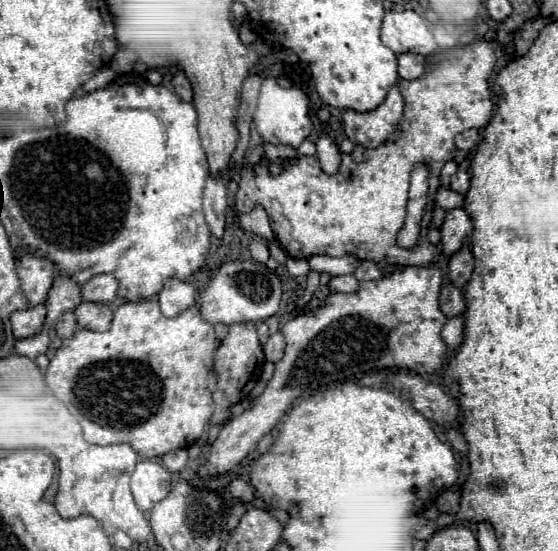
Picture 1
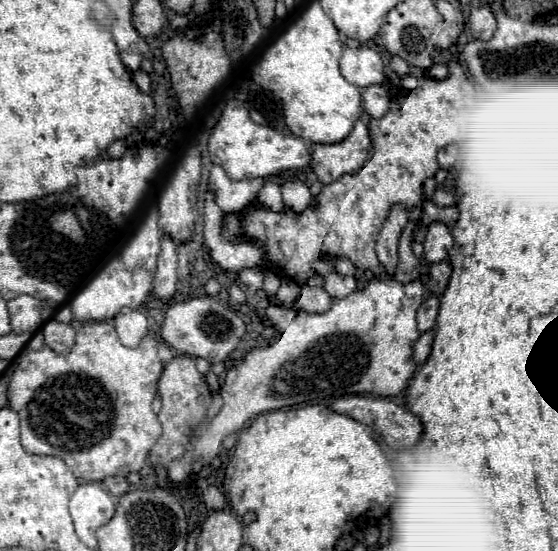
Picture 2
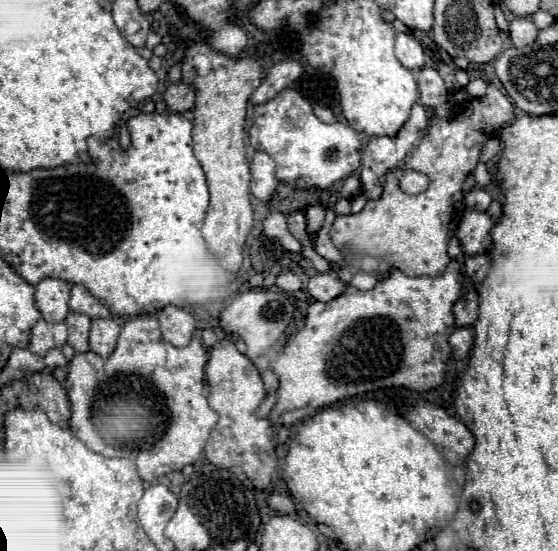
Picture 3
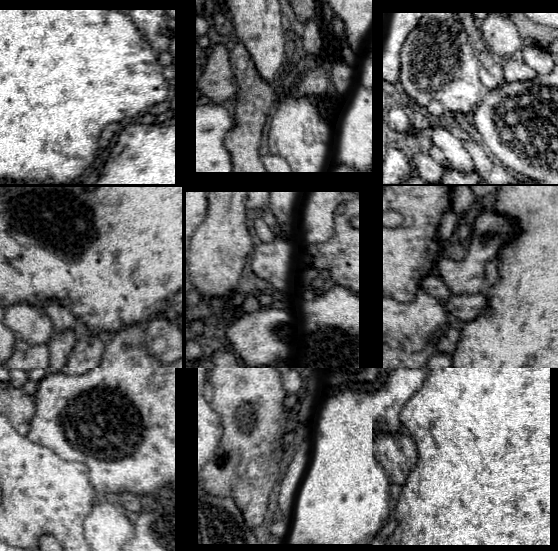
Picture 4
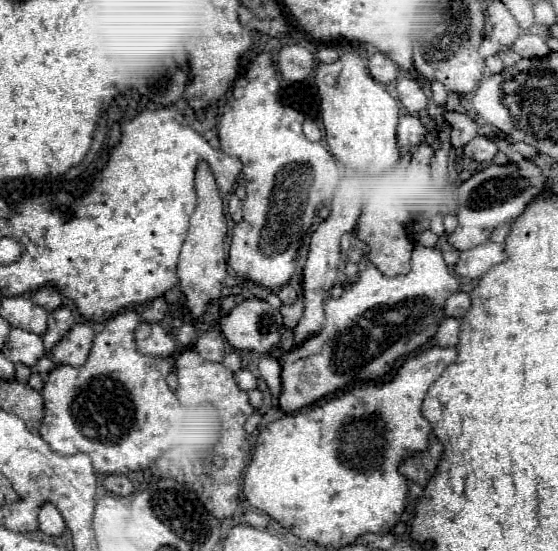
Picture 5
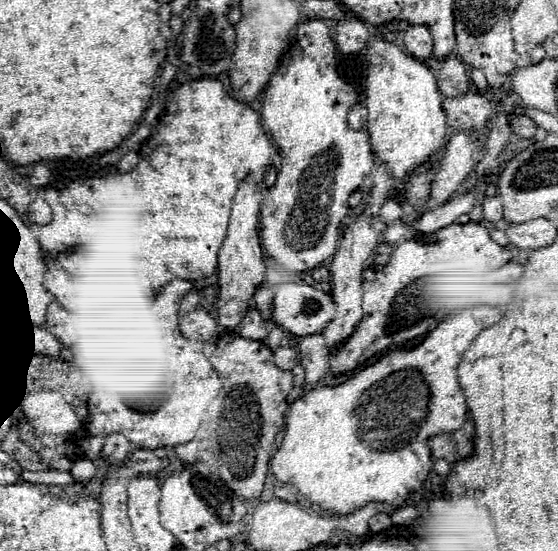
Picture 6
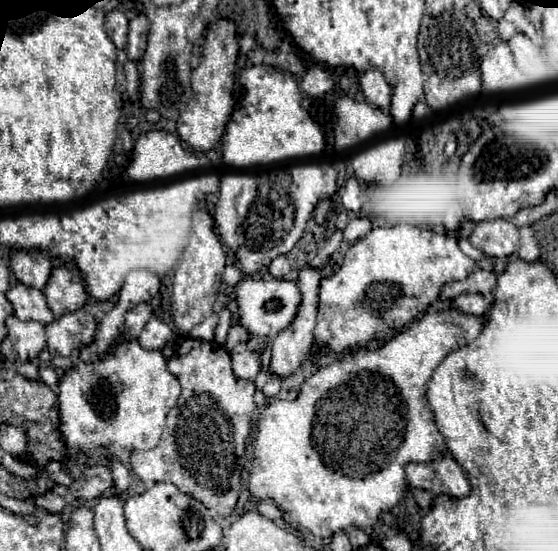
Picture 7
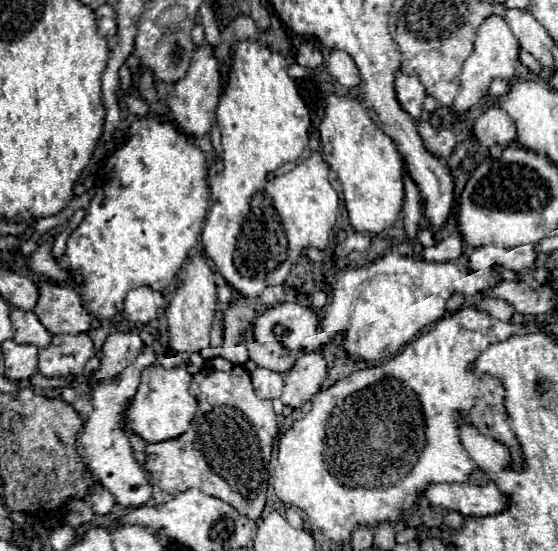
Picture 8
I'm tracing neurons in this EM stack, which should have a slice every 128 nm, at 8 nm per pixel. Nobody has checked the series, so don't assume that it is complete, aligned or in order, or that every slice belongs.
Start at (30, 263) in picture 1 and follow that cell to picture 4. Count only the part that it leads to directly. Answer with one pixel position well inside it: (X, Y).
(32, 325)

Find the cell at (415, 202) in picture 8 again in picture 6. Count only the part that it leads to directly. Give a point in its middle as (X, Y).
(452, 79)

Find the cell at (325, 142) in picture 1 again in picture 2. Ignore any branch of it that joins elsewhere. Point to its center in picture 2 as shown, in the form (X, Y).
(296, 193)

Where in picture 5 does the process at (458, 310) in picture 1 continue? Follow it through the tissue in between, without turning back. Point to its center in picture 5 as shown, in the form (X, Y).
(457, 306)

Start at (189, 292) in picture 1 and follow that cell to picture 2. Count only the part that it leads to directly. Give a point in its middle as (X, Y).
(131, 327)

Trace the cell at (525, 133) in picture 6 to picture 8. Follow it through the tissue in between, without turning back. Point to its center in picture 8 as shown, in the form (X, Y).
(495, 126)

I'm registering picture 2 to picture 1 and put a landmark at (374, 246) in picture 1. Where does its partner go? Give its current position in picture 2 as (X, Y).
(357, 257)

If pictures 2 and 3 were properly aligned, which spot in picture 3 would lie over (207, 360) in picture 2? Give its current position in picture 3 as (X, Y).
(254, 347)

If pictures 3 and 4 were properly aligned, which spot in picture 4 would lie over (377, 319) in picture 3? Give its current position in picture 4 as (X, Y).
(320, 338)

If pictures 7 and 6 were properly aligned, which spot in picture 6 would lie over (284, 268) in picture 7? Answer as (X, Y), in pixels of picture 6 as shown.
(321, 274)

